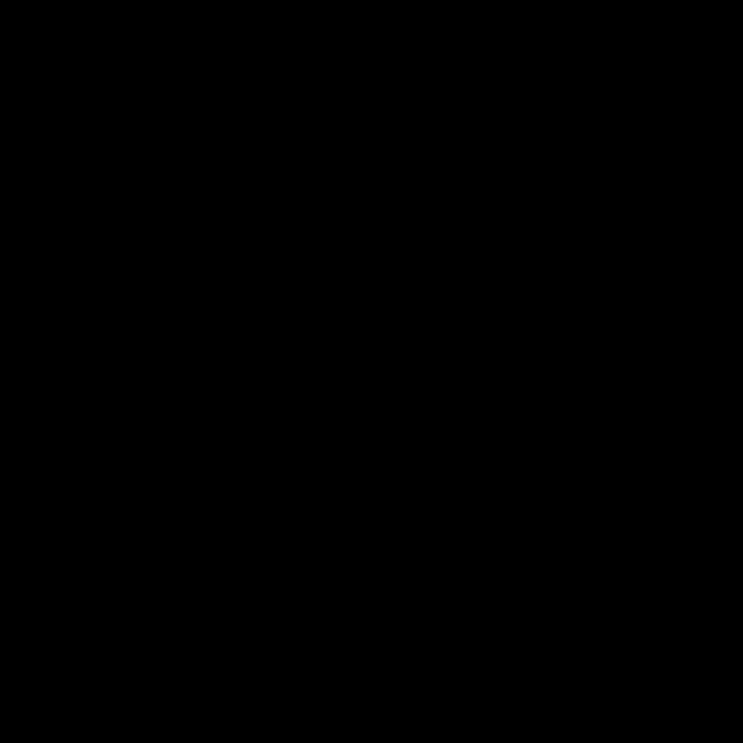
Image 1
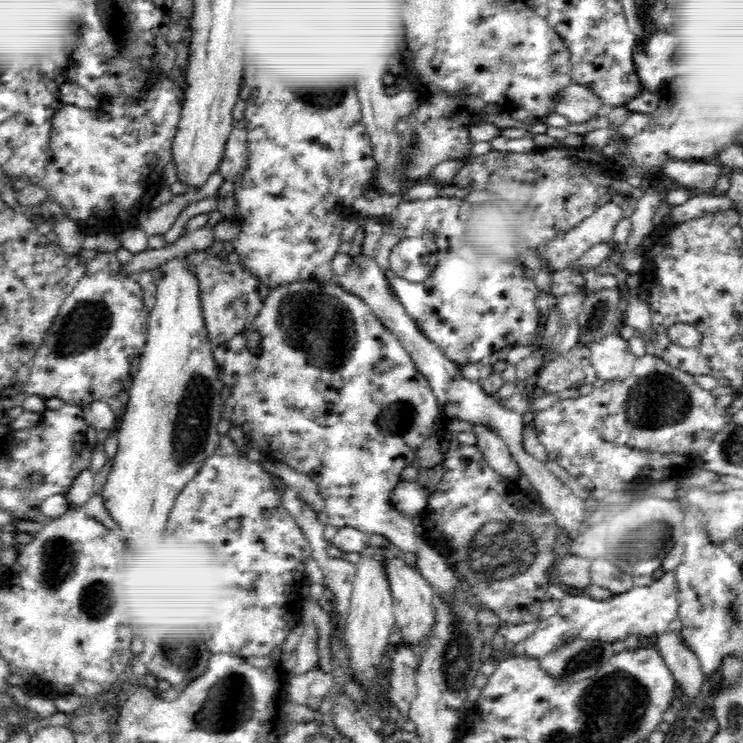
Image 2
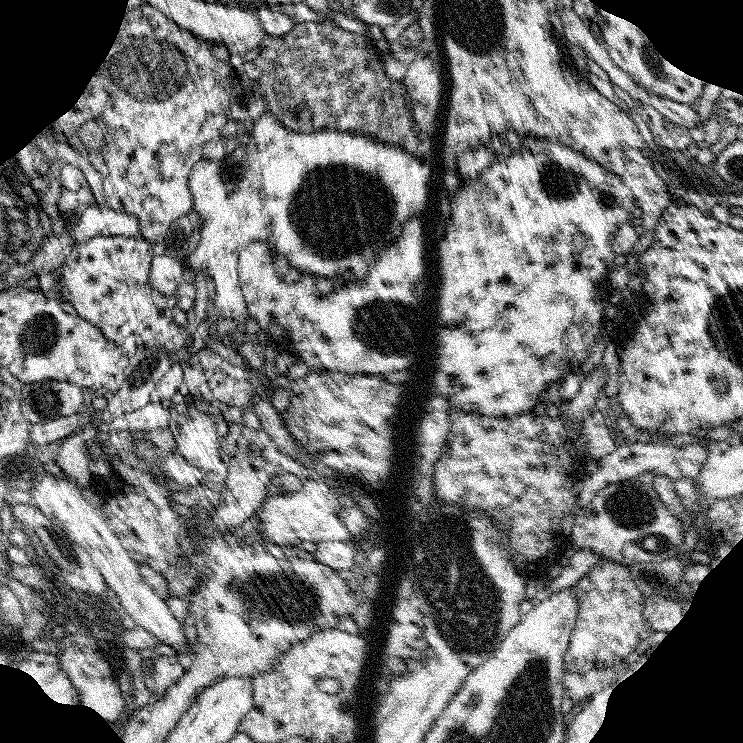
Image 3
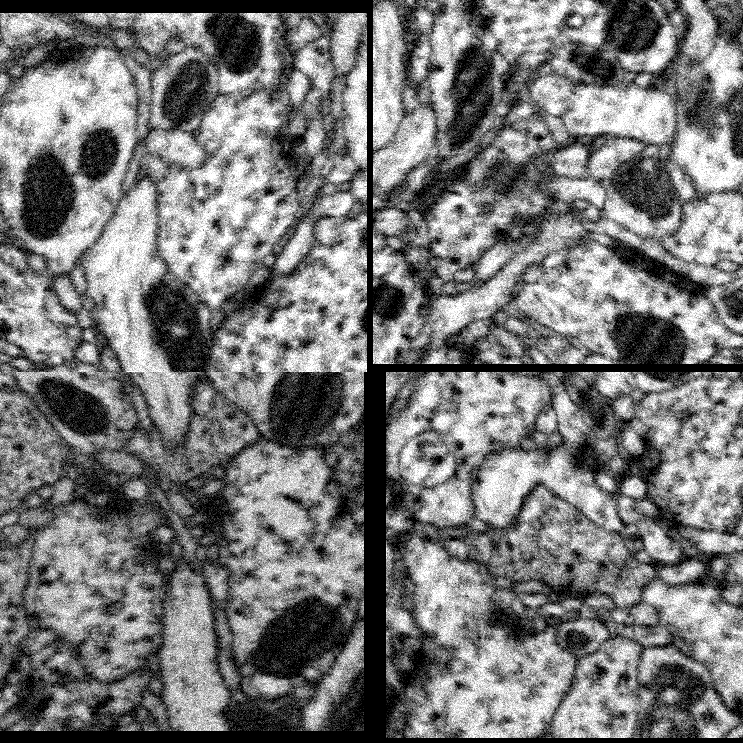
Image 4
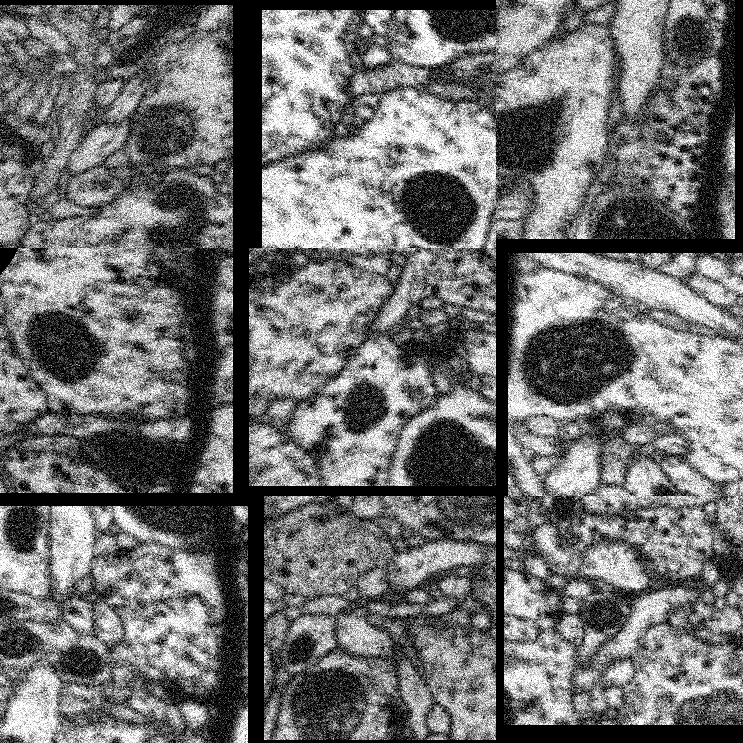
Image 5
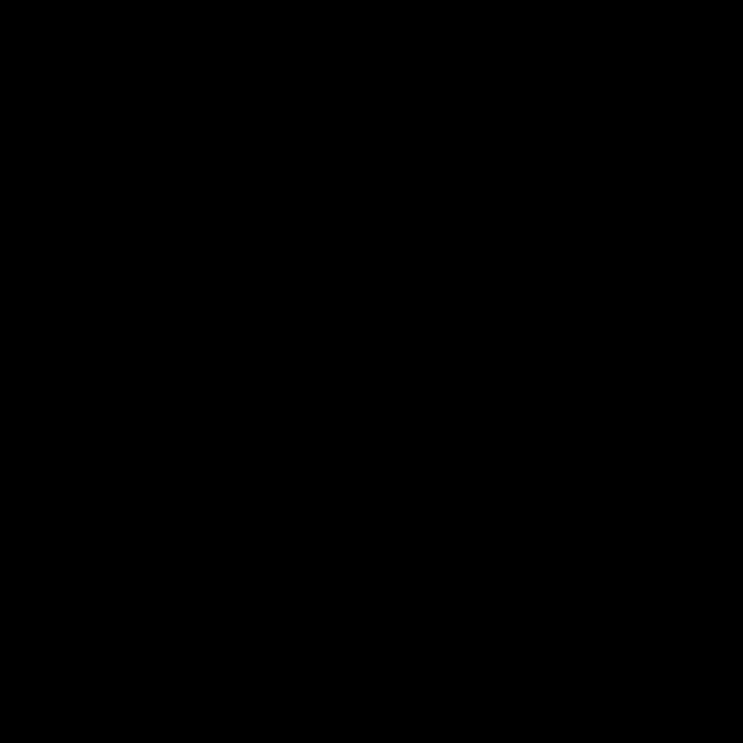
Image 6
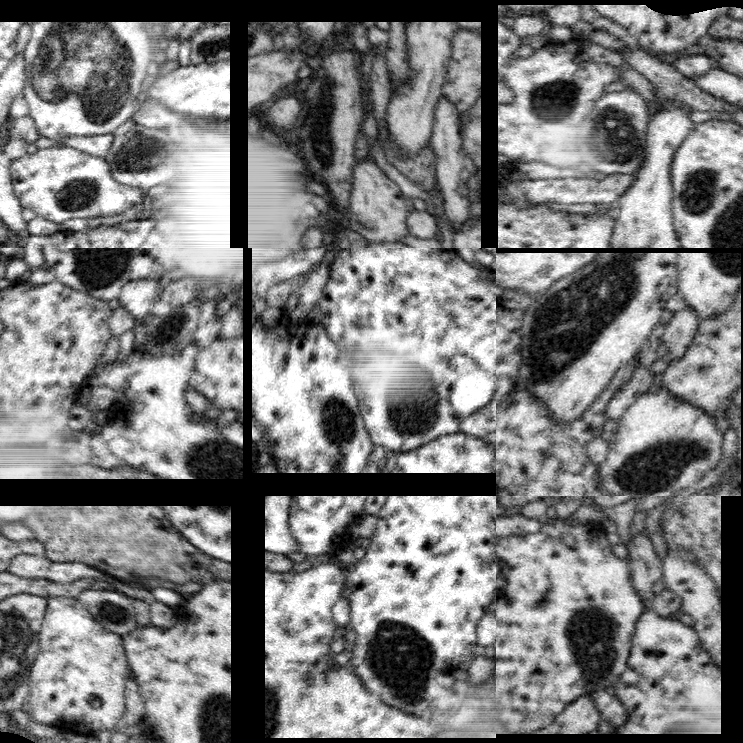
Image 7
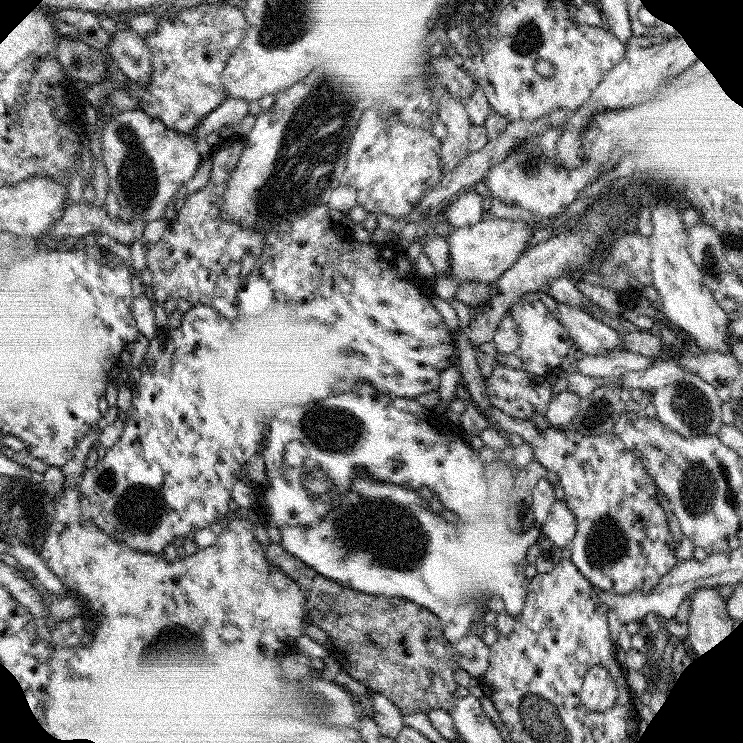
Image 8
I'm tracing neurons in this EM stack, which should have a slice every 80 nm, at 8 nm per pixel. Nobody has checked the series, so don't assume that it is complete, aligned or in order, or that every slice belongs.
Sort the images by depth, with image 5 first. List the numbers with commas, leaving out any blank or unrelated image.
5, 3, 8, 7, 4, 2

